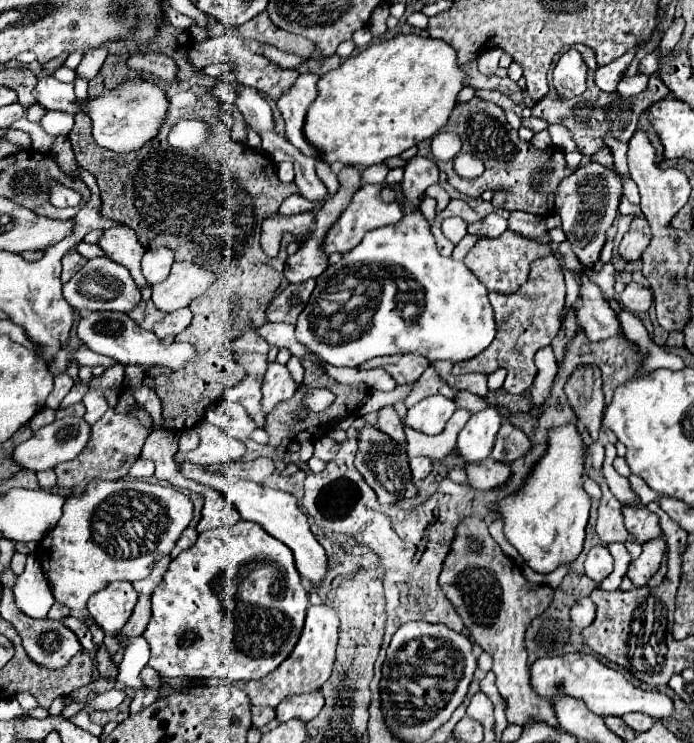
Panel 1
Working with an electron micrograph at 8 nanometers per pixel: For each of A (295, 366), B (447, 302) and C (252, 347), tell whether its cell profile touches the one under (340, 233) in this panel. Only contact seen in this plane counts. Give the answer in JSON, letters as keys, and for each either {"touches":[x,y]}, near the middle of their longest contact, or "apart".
{"A":"apart","B":{"touches":[372,230]},"C":"apart"}

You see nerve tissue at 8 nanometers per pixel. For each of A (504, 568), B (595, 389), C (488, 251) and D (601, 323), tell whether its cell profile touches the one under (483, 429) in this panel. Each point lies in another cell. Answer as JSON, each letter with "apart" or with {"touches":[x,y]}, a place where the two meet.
{"A":"apart","B":"apart","C":"apart","D":"apart"}

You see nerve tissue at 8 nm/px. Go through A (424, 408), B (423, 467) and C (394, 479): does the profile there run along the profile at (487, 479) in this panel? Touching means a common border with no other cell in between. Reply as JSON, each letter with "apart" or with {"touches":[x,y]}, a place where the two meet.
{"A":"apart","B":"apart","C":"apart"}

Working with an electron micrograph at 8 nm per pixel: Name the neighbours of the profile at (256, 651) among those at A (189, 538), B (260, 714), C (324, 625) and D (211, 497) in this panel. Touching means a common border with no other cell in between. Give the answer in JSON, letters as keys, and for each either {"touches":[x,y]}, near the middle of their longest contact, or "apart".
{"A":{"touches":[189,547]},"B":"apart","C":{"touches":[282,660]},"D":{"touches":[220,526]}}

